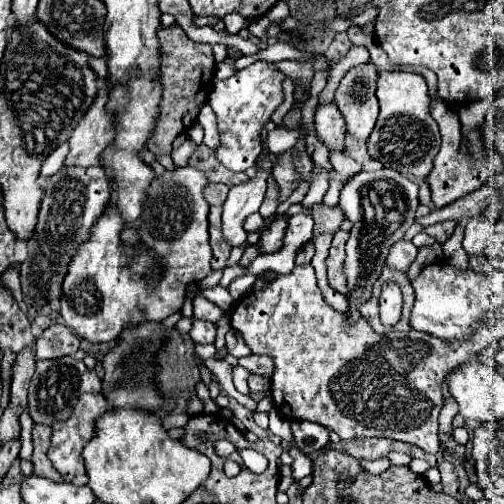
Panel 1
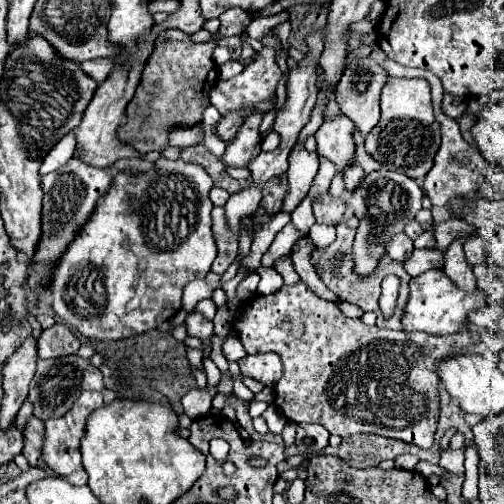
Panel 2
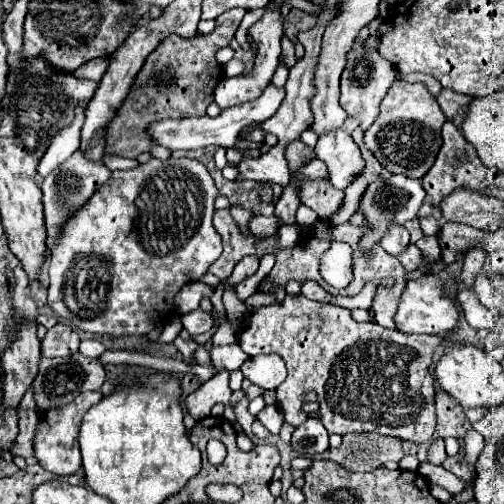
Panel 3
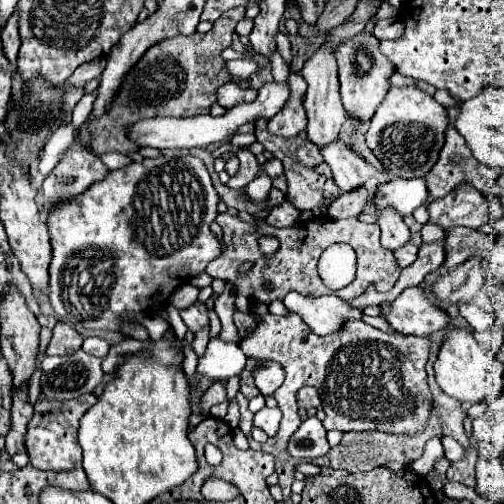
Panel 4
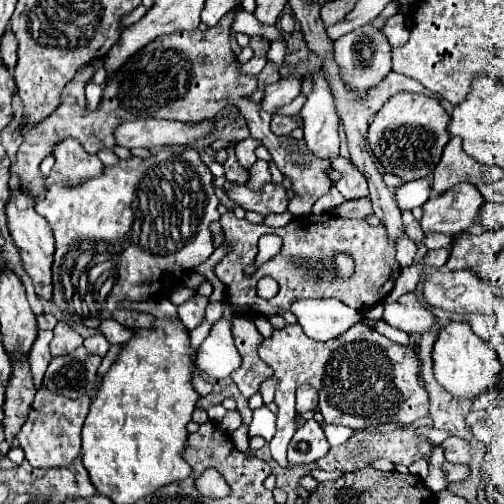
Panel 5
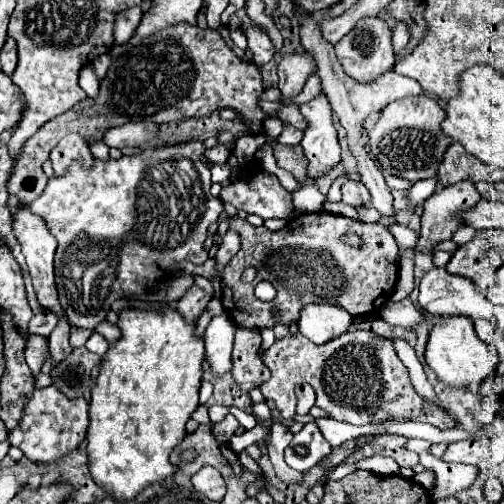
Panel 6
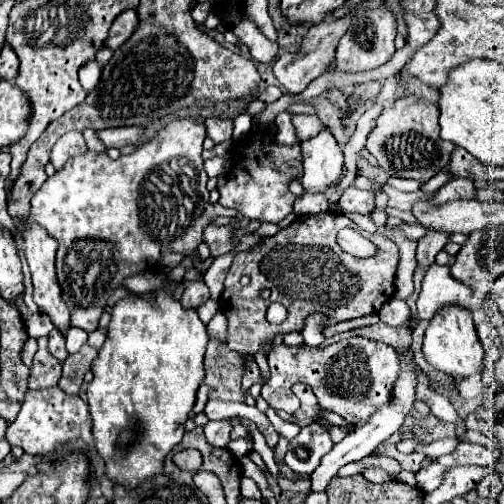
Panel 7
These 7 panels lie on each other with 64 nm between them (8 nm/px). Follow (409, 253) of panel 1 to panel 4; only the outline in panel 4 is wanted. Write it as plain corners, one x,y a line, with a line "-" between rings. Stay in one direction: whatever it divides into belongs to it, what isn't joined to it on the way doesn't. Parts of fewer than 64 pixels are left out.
384,208
378,212
378,224
382,228
382,246
396,252
410,240
410,230
402,222
402,218
392,212
392,208

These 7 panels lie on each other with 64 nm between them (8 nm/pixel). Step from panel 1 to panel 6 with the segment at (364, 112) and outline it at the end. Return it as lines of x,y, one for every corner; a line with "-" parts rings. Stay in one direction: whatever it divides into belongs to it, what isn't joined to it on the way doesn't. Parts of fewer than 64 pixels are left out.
364,18
352,32
348,32
338,44
336,44
336,56
342,62
344,72
354,78
356,82
372,82
384,72
388,72
394,64
394,52
390,42
390,28
380,18

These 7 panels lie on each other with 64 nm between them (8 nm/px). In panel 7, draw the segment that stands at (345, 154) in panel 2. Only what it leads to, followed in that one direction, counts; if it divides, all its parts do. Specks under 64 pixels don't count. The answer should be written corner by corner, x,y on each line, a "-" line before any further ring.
348,186
342,194
342,198
338,200
338,204
346,210
346,212
358,212
358,214
370,214
374,210
374,200
372,200
372,192
368,190
360,190
356,186

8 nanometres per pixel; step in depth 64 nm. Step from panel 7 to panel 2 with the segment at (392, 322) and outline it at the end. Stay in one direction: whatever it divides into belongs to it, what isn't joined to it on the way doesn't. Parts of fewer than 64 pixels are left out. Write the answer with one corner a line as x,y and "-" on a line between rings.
436,268
410,280
410,300
406,304
402,324
406,332
420,330
420,332
428,332
434,336
458,334
464,330
470,312
480,310
488,304
490,304
490,296
482,288
476,288
474,292
462,290
444,274
444,270

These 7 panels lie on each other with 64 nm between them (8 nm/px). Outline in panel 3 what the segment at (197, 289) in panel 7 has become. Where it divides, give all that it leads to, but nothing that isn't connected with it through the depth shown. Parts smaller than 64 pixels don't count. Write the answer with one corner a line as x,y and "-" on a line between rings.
196,308
196,310
188,312
188,314
182,314
182,324
192,336
206,338
210,334
210,330
214,328
214,318
210,314
202,312
200,308

